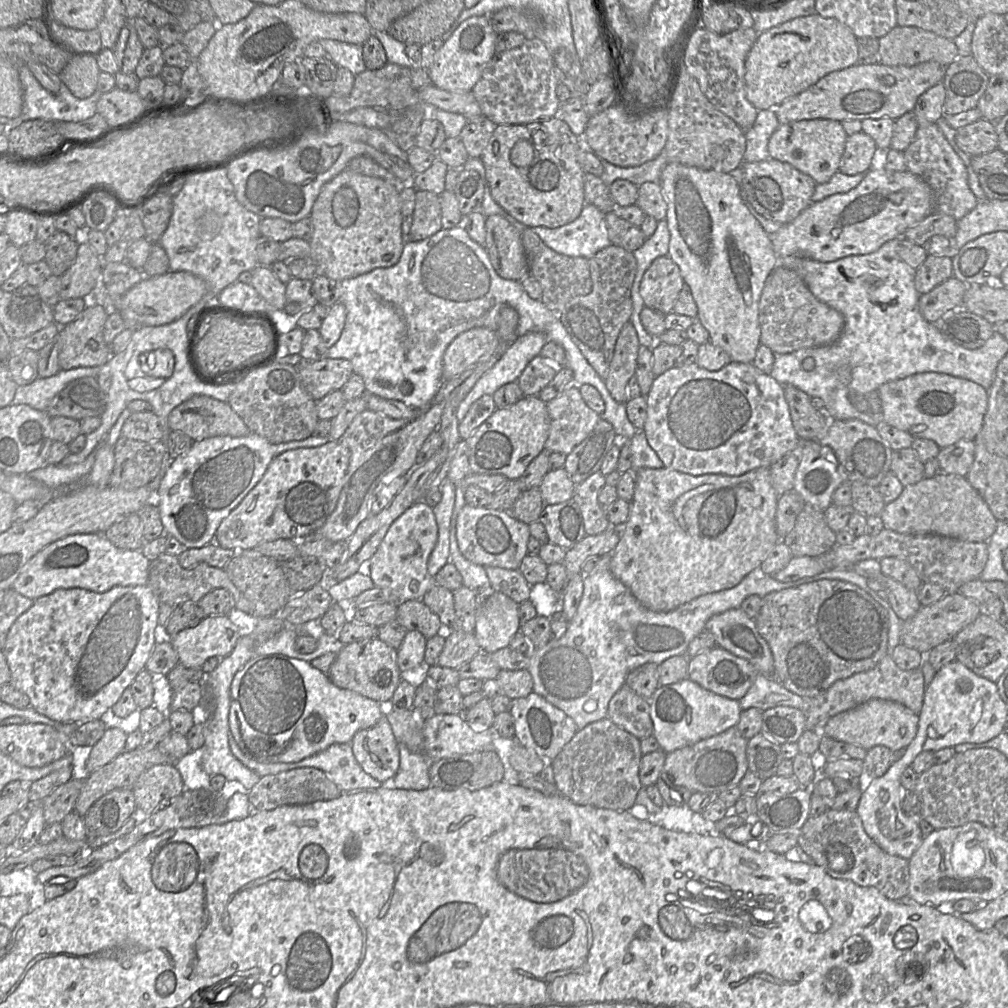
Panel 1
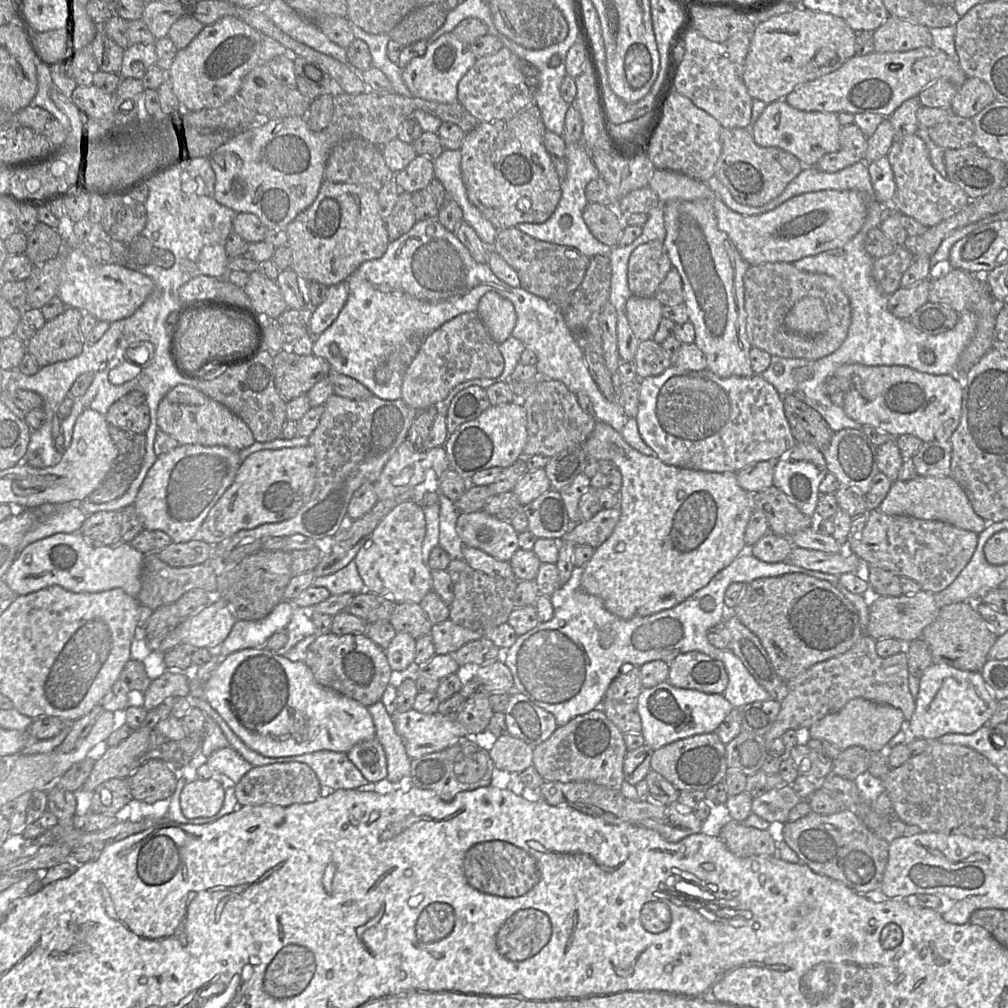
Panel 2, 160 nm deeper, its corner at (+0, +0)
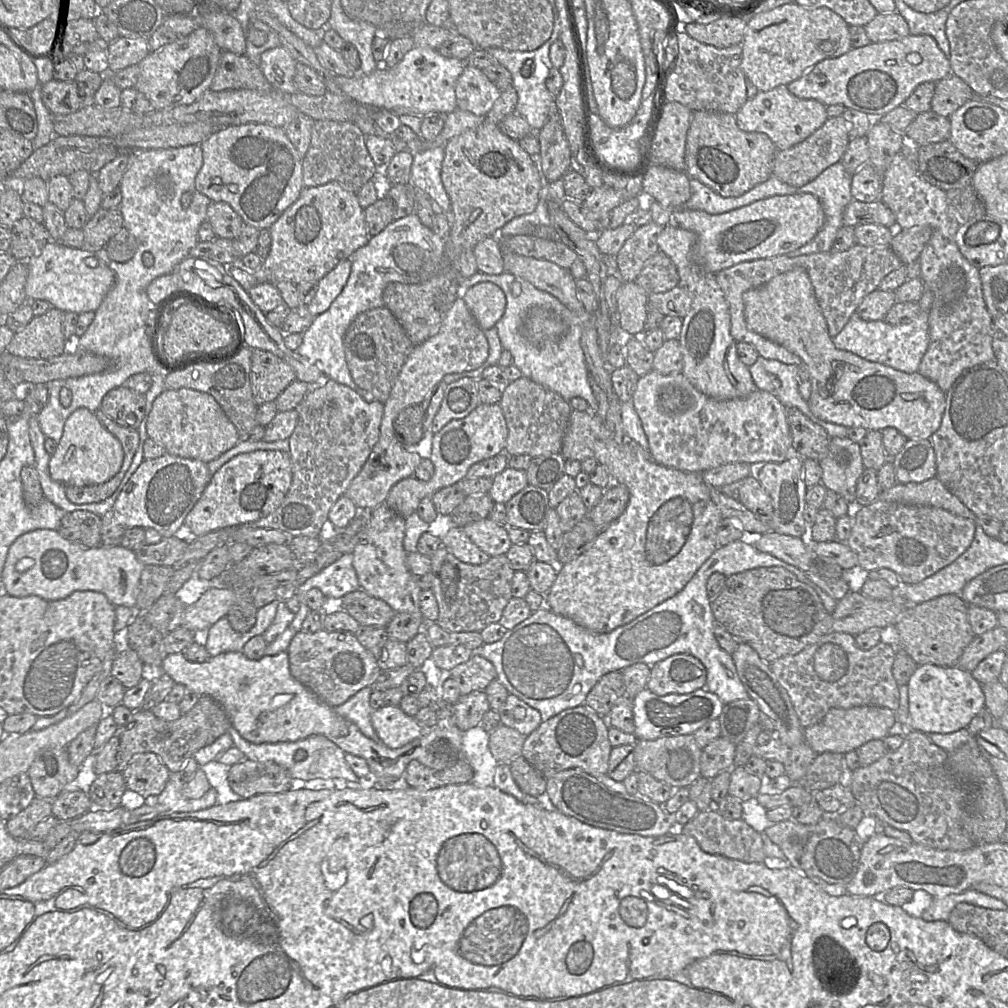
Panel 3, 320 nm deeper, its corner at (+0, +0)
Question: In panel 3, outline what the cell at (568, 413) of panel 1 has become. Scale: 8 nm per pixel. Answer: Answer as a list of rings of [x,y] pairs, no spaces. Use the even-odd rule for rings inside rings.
[[[522,377],[504,386],[498,404],[508,429],[505,445],[505,453],[508,456],[527,454],[536,457],[560,453],[573,410],[570,403],[561,395],[529,378]]]

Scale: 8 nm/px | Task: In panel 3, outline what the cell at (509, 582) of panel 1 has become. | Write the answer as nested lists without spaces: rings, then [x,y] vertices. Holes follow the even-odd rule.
[[[452,527],[441,538],[442,546],[445,546],[458,560],[479,565],[486,563],[490,555],[479,549],[465,534],[462,527]]]

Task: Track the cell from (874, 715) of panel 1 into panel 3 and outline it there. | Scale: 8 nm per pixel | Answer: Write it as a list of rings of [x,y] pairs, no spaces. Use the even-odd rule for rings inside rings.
[[[857,706],[848,709],[832,708],[817,724],[804,729],[805,742],[817,754],[825,752],[845,754],[855,751],[870,740],[883,739],[896,722],[895,712],[880,706]]]

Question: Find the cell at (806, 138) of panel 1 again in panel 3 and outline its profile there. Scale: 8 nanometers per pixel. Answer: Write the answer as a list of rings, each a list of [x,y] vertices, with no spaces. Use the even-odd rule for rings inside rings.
[[[779,85],[769,91],[758,91],[753,98],[747,99],[735,114],[738,127],[745,132],[761,132],[766,134],[778,150],[788,149],[809,137],[828,119],[826,107],[815,99],[803,99],[793,95],[787,85]]]

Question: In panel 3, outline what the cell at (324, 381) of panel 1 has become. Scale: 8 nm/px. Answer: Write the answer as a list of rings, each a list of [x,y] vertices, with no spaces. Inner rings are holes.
[[[252,349],[251,387],[257,405],[274,401],[296,380],[294,370],[282,359],[262,349]]]

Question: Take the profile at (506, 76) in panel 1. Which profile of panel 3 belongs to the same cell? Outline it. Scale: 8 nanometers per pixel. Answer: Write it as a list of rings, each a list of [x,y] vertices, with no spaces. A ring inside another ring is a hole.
[[[467,65],[455,85],[457,108],[477,116],[486,116],[501,91],[475,67]]]

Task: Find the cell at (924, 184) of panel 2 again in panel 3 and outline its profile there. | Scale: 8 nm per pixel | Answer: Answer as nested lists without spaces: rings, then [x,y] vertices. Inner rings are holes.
[[[898,152],[883,175],[881,201],[895,215],[897,229],[928,225],[933,233],[919,257],[920,279],[924,290],[932,293],[928,311],[929,345],[917,373],[946,392],[963,370],[993,360],[992,323],[987,311],[979,269],[961,254],[955,233],[959,227],[946,192],[926,180],[905,156]]]

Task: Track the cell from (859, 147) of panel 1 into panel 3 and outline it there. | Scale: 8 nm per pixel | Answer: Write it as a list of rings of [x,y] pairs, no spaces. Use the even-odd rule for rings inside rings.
[[[842,115],[828,117],[825,123],[805,140],[788,149],[777,151],[773,160],[772,174],[791,186],[803,186],[814,180],[826,168],[839,162],[850,140],[849,124]]]

